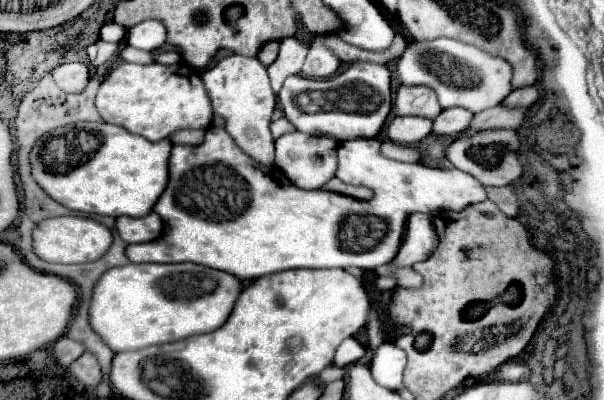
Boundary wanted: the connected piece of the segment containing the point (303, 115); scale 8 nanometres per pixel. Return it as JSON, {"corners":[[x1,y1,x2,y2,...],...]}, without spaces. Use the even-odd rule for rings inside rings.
{"corners":[[356,61,344,73,330,79,288,77,278,93,284,113,292,125,302,133,328,135,336,141,358,137,376,137,392,109,390,69,382,63]]}

